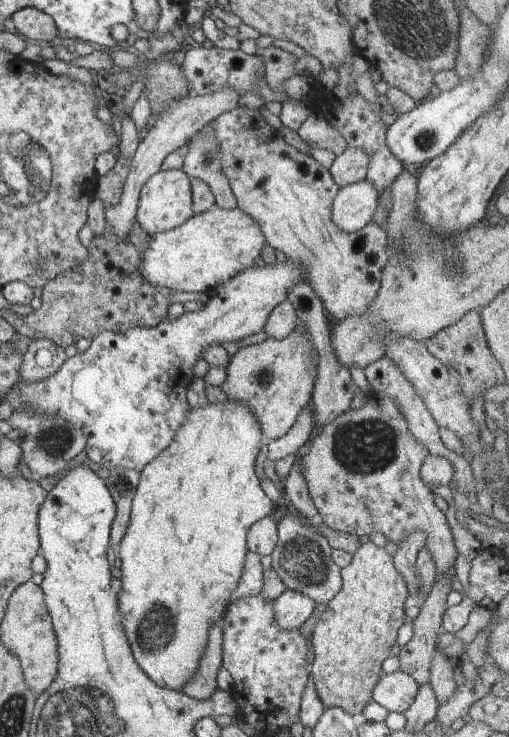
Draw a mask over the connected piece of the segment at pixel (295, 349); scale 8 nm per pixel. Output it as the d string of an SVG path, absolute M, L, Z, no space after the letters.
M298 322L296 328L282 340L267 338L264 342L241 348L232 356L227 364L227 375L221 384L222 390L230 401L247 405L259 422L264 440L271 441L282 438L296 422L304 407L312 402L313 386L317 374L318 358L314 346L308 336L305 325Z

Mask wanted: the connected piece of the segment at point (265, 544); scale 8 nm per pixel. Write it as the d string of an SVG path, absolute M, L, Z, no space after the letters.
M270 514L257 520L248 531L247 545L250 551L257 555L272 555L278 544L277 523L278 515Z

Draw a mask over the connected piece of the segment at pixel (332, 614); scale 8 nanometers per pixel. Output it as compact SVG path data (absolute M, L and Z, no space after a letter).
M372 541L363 544L357 550L351 563L341 569L341 575L341 589L320 615L313 632L315 658L310 664L310 674L315 682L317 697L322 701L325 710L338 707L360 720L365 706L373 701L374 687L383 674L382 665L390 656L390 650L397 642L398 633L406 620L404 602L409 596L410 588L396 570L393 555Z

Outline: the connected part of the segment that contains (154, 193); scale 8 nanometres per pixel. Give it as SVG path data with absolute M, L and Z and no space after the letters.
M181 169L159 170L142 185L137 204L137 223L149 234L168 232L194 215L191 177Z

